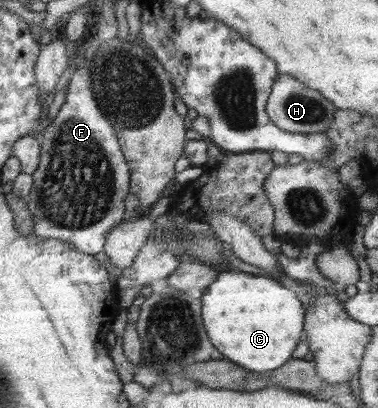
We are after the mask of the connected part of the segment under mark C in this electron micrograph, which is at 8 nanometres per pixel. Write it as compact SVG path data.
M242 271L221 272L215 277L213 284L205 290L203 298L203 326L207 326L207 334L211 334L211 342L223 350L223 356L231 362L239 362L239 366L251 372L274 373L299 344L305 332L305 310L296 294L281 286L277 279L252 275Z

